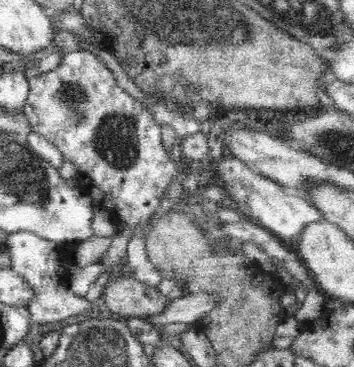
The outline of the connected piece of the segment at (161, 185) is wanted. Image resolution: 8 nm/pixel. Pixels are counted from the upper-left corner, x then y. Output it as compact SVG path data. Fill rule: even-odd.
M78 50L63 55L55 69L29 79L29 94L23 109L32 125L32 132L45 136L64 153L65 161L78 167L77 188L108 211L118 225L119 235L128 238L124 257L127 270L133 272L132 276L140 282L158 286L164 280L164 273L150 261L146 249L146 226L150 216L158 210L172 180L181 179L187 169L174 162L170 152L164 148L161 126L148 112L146 104L118 86L114 72L96 54Z

